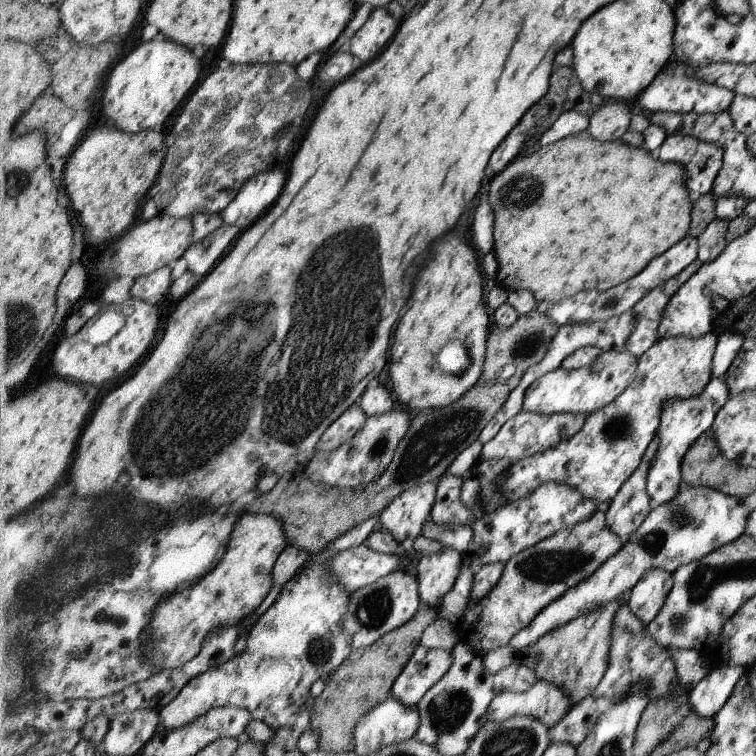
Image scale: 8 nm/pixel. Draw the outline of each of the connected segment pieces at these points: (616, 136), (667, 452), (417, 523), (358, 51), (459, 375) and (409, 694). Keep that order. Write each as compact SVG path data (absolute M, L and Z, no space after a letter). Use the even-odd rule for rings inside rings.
M607 100L589 114L587 131L596 140L620 140L630 124L630 110L622 101Z
M722 376L712 377L706 389L698 396L686 400L670 398L663 404L662 418L657 433L660 439L659 449L647 472L647 493L652 509L670 502L679 493L680 482L683 478L681 460L685 452L705 430L711 428L716 413L729 398L729 390Z
M416 485L399 494L379 514L379 526L388 531L400 544L421 535L435 503L437 485Z
M384 7L375 8L365 24L352 36L350 52L358 60L362 60L362 62L374 60L396 34L398 24L394 22L392 16L388 16L386 10L388 9Z
M456 236L444 238L444 242L440 242L440 250L436 250L436 258L430 260L428 266L424 268L424 278L416 282L416 290L412 292L412 306L408 306L404 322L396 326L396 346L392 346L392 362L388 366L388 374L396 398L398 402L402 402L400 406L411 409L413 413L454 405L482 378L480 374L482 364L485 364L484 350L487 348L484 346L487 346L486 338L489 337L490 318L484 304L482 272L476 257L478 256L474 256L474 250L460 242L460 238Z
M420 644L400 673L392 689L394 698L406 706L417 706L424 696L449 672L452 651Z

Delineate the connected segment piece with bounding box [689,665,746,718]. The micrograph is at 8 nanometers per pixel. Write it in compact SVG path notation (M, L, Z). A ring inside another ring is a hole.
M729 665L712 668L712 673L690 691L690 706L698 716L712 718L731 698L745 667Z

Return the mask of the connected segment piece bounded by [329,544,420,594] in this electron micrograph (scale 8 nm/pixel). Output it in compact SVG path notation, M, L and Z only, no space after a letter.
M361 544L345 551L336 552L329 561L333 575L347 587L349 594L366 585L383 579L387 574L406 571L409 565L420 560L418 552L410 549L401 557L394 553L379 553Z

